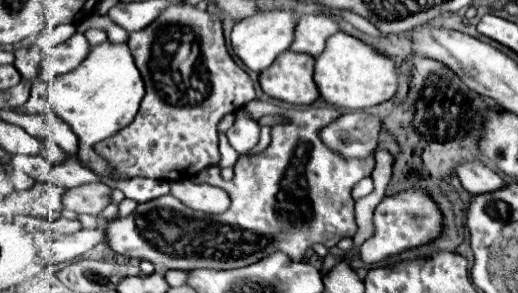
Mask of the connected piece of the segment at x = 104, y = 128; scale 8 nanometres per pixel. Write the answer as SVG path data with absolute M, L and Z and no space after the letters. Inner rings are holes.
M98 44L92 48L88 58L74 68L72 72L64 76L56 76L54 80L48 82L48 92L50 92L50 102L44 108L44 112L52 110L56 112L62 120L66 120L72 128L72 132L80 140L80 150L78 158L80 162L96 172L102 178L110 176L110 168L100 160L100 156L92 150L92 144L116 134L120 128L128 126L136 112L138 106L146 94L144 90L144 80L134 64L134 58L128 50L126 44Z

